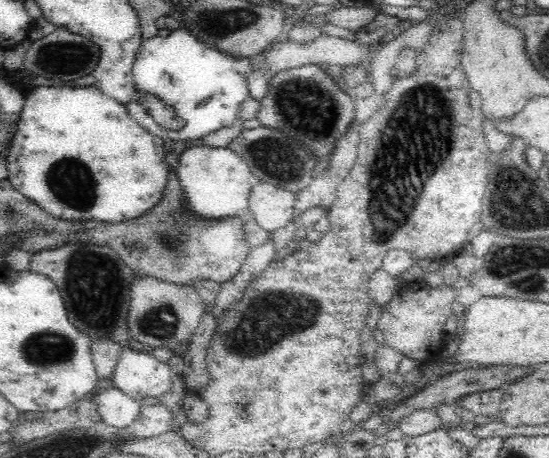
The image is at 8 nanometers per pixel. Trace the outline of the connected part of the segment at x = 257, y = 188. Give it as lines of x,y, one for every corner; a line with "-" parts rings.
255,181
248,200
257,224
268,233
285,228
294,219
295,194
282,186
273,186
268,182

